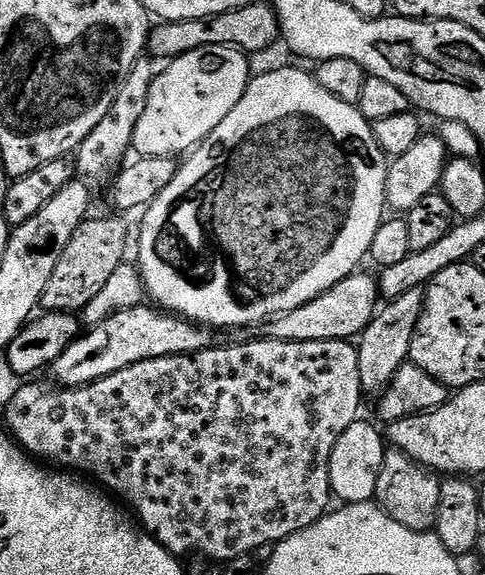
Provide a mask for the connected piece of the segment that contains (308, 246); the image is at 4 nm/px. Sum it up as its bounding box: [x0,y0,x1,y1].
[137,69,389,329]

